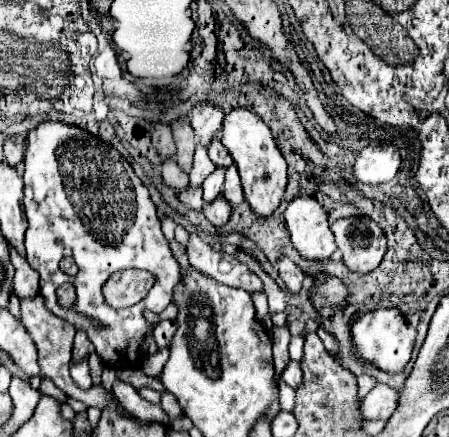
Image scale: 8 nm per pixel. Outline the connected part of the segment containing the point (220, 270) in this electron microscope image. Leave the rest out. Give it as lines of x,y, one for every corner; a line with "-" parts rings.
196,234
188,240
188,260
192,268
212,276
220,284
228,284
232,288
244,288
248,294
264,292
260,278
248,270
248,266
240,264
228,254
214,250
210,244
200,240

